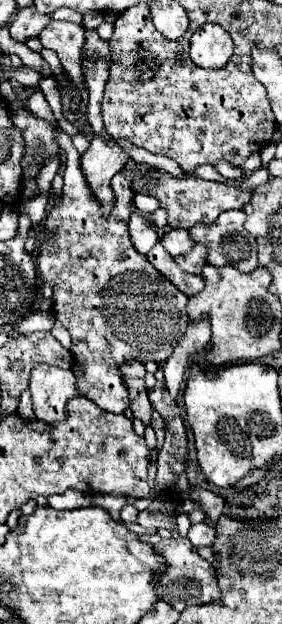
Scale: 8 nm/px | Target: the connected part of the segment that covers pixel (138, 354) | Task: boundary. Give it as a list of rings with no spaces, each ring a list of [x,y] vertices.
[[[36,89],[28,99],[29,110],[44,120],[54,124],[56,128],[56,142],[60,144],[62,152],[66,152],[66,170],[64,170],[64,190],[62,190],[62,200],[60,206],[52,208],[50,214],[46,216],[44,230],[52,234],[50,242],[44,242],[40,246],[40,256],[38,256],[38,272],[40,278],[48,284],[52,284],[52,300],[54,300],[54,316],[60,320],[66,330],[72,336],[72,356],[76,368],[84,370],[84,376],[78,378],[78,390],[82,396],[90,398],[98,408],[106,412],[124,412],[128,408],[128,390],[122,384],[122,376],[118,368],[126,358],[134,358],[138,362],[148,362],[154,360],[162,364],[172,350],[176,348],[178,340],[184,336],[188,328],[188,316],[186,316],[186,302],[188,296],[184,296],[178,288],[174,288],[150,262],[146,256],[138,254],[130,242],[128,236],[128,220],[132,214],[132,186],[126,180],[124,174],[116,174],[112,178],[112,188],[116,194],[116,204],[110,212],[108,218],[102,218],[100,204],[92,196],[88,184],[84,182],[84,174],[80,170],[80,154],[72,144],[72,138],[64,132],[57,124],[52,110],[45,99],[42,91]]]

